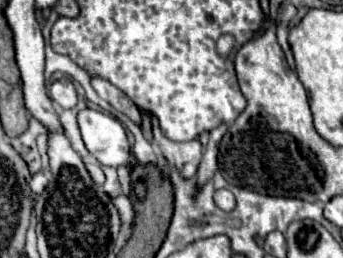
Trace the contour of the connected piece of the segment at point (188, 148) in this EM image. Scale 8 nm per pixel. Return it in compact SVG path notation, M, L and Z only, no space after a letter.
M155 116L151 117L153 140L164 158L168 160L168 164L176 166L182 174L182 178L194 178L196 176L196 170L198 170L198 164L200 164L200 158L202 158L202 146L198 140L190 140L190 142L172 142L168 138L164 138L164 134L160 132L159 122Z

